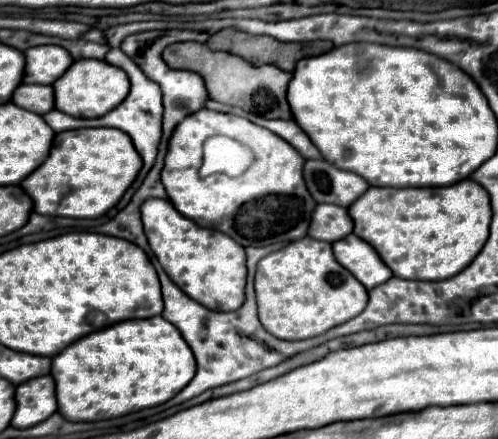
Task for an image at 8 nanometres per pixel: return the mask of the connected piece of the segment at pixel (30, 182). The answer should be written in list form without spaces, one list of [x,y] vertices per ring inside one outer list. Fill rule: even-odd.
[[[75,129],[55,135],[47,161],[35,169],[21,187],[35,203],[35,213],[51,217],[95,219],[105,215],[119,203],[123,193],[135,181],[139,167],[139,155],[131,147],[131,139],[123,131],[115,129]]]

